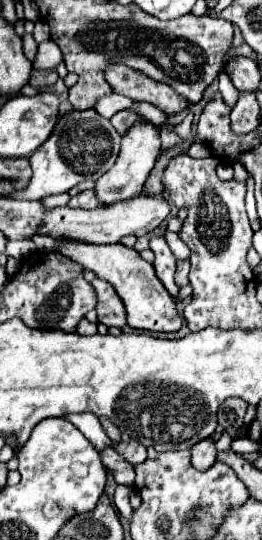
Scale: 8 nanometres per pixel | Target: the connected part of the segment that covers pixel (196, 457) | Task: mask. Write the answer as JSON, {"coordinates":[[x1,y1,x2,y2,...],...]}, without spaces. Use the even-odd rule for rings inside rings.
{"coordinates":[[204,439,204,441,196,443,190,451,192,451,192,465,198,471,208,471,208,467,212,467,212,463,216,463,218,451,216,451,212,439]]}

